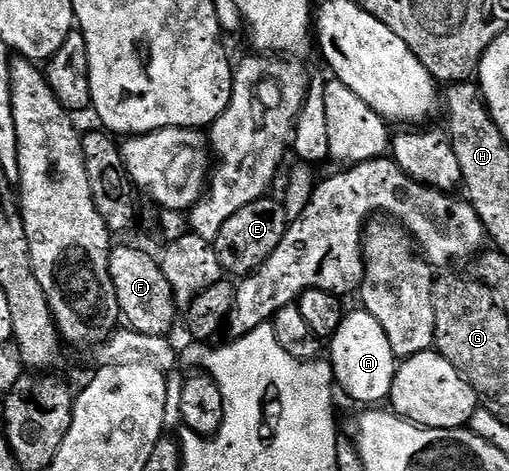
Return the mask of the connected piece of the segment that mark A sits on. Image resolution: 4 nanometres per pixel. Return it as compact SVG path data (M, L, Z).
M363 309L347 312L329 340L328 353L329 349L335 384L352 400L363 405L378 405L389 398L398 358L389 346L384 327L369 312Z

